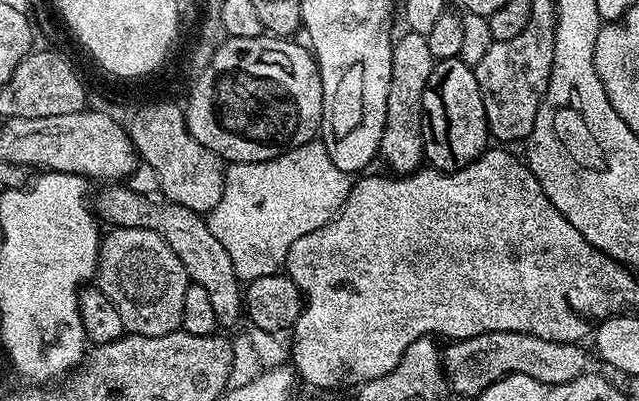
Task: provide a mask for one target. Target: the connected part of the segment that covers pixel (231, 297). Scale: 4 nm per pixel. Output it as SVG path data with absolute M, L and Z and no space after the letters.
M130 184L103 185L106 187L95 196L94 202L92 198L95 215L110 228L127 226L156 232L156 236L163 238L172 248L172 252L176 252L180 264L184 264L187 279L200 284L200 288L208 292L219 327L236 325L238 317L241 319L244 314L244 286L236 268L232 268L232 260L229 259L224 244L220 244L220 240L212 236L209 221L192 208L184 208L180 204L159 200L157 197L149 198L126 185Z

